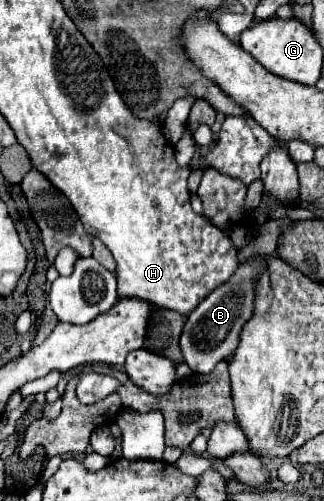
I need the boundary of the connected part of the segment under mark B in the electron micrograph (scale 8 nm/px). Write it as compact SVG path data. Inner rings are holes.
M260 256L250 258L246 264L242 264L236 274L228 280L228 284L218 286L186 320L182 336L180 336L180 350L184 356L184 362L196 372L196 374L210 374L216 362L226 360L238 342L240 326L250 318L252 314L252 302L254 302L254 290L252 280L256 274L256 266L262 264Z

